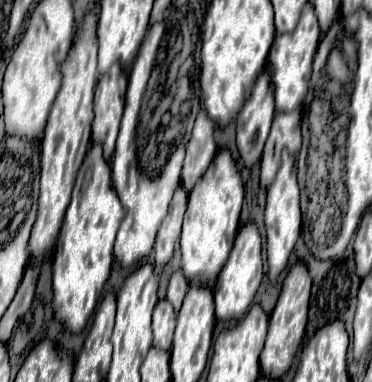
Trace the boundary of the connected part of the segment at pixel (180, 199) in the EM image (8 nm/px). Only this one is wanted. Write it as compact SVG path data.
M180 184L176 188L174 196L172 196L170 210L168 210L160 230L158 230L156 244L154 244L154 260L160 266L164 266L170 260L174 244L180 238L180 228L182 228L182 216L184 216L184 210L186 210L186 200L188 200L188 194L186 194L184 186Z

